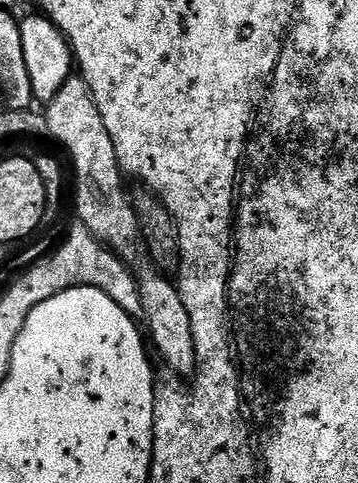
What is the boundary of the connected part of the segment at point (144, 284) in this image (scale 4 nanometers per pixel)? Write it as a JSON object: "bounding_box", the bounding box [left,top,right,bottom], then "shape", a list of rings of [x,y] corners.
{"bounding_box":[46,76,197,374],"shape":[[[73,76],[66,80],[66,84],[62,84],[58,96],[47,103],[46,117],[48,134],[56,137],[68,149],[72,166],[76,169],[75,217],[132,271],[138,296],[141,297],[142,318],[144,322],[148,321],[146,334],[154,350],[156,345],[161,360],[176,374],[195,374],[197,360],[190,312],[186,312],[186,304],[182,304],[179,285],[154,265],[148,251],[144,249],[136,210],[129,195],[124,195],[124,186],[120,183],[122,171],[114,152],[114,140],[110,140],[110,132],[106,132],[106,124],[83,77]]]}

